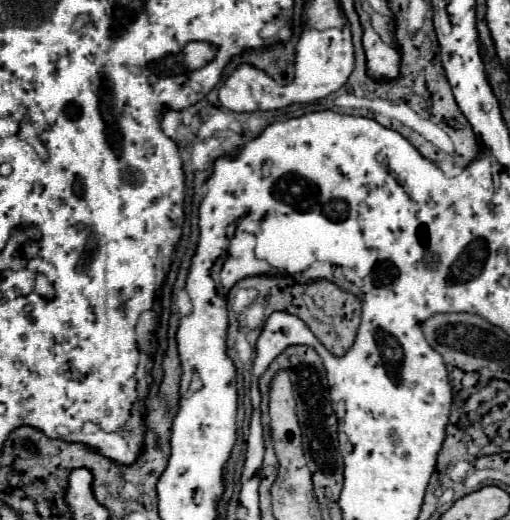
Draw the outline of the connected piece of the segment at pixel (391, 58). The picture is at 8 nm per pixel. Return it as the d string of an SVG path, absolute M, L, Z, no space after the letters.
M377 32L363 34L363 46L367 54L367 70L375 78L397 78L399 74L399 52L395 46L387 46Z

